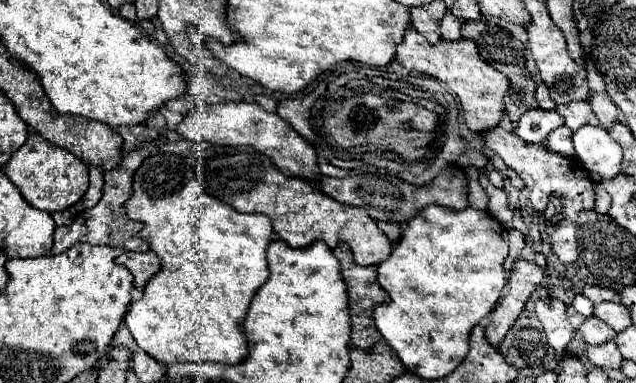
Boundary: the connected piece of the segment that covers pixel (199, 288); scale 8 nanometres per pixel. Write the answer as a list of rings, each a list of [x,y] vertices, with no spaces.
[[[155,155],[151,157],[149,161],[145,161],[135,177],[133,177],[133,197],[127,201],[127,217],[131,217],[133,221],[141,221],[145,223],[145,229],[139,233],[139,237],[143,241],[149,243],[151,251],[155,251],[161,259],[161,271],[155,275],[155,279],[151,279],[151,283],[147,283],[145,291],[143,291],[143,297],[139,301],[133,301],[129,305],[129,311],[125,315],[125,325],[127,329],[131,331],[135,343],[139,345],[139,349],[143,349],[147,355],[155,357],[155,361],[163,363],[163,365],[171,365],[171,363],[209,363],[209,361],[219,361],[219,363],[225,363],[225,365],[237,365],[241,363],[247,355],[249,355],[249,349],[247,349],[247,339],[245,339],[245,333],[243,333],[243,319],[247,315],[247,309],[249,309],[249,303],[255,295],[255,291],[267,281],[269,277],[269,267],[267,267],[267,257],[265,257],[265,251],[267,251],[267,245],[273,241],[273,227],[271,227],[271,219],[265,217],[265,215],[259,215],[259,213],[253,213],[253,215],[243,215],[243,213],[237,213],[235,209],[231,209],[227,203],[207,195],[199,181],[195,179],[195,173],[191,169],[185,167],[185,161],[177,155]]]

